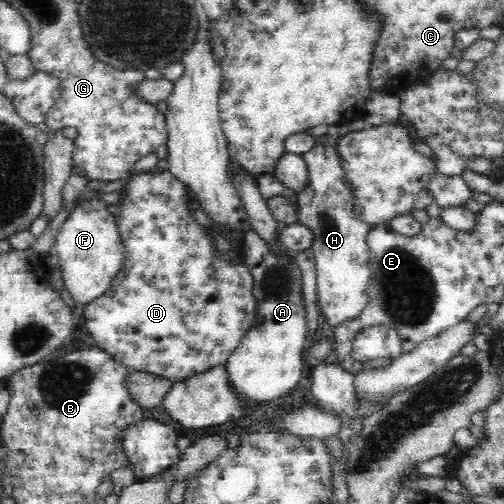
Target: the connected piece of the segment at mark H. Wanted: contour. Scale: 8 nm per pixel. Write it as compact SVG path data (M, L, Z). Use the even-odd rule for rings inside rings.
M316 143L310 152L303 155L303 159L308 167L308 188L296 196L296 212L299 223L308 227L314 234L312 252L318 275L316 278L317 306L322 312L324 320L328 322L328 326L335 329L358 318L367 307L369 301L367 288L372 274L369 268L369 249L366 236L371 228L352 216L351 196L346 188L346 181L334 146L330 146L330 143L325 145Z

